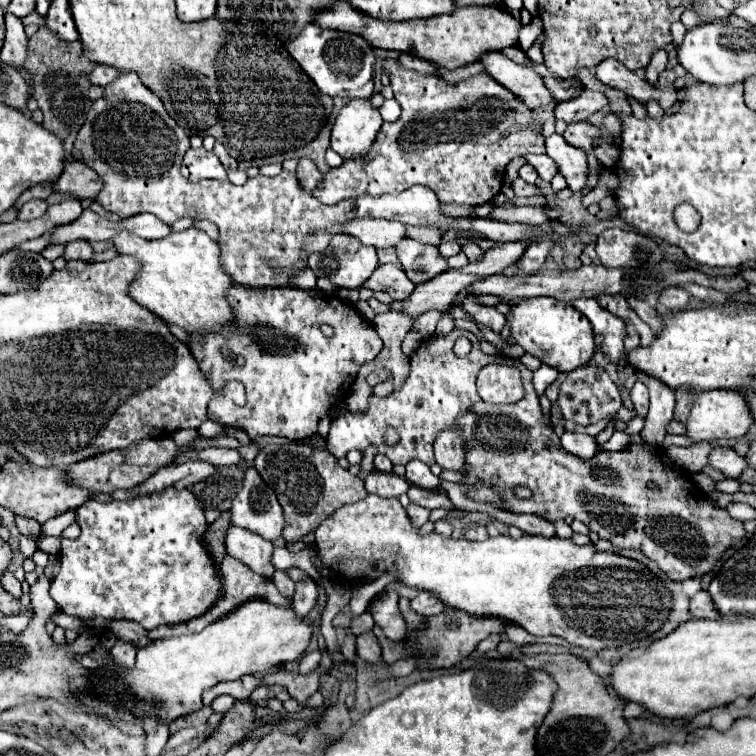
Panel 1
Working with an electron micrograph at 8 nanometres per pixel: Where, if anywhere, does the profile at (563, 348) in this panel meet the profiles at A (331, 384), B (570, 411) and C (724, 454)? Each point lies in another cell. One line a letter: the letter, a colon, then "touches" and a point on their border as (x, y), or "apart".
A: apart
B: touches (577, 367)
C: apart

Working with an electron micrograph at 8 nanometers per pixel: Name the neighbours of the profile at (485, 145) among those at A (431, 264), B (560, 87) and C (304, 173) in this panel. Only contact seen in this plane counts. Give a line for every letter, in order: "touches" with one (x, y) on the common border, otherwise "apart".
A: apart
B: apart
C: touches (319, 184)

